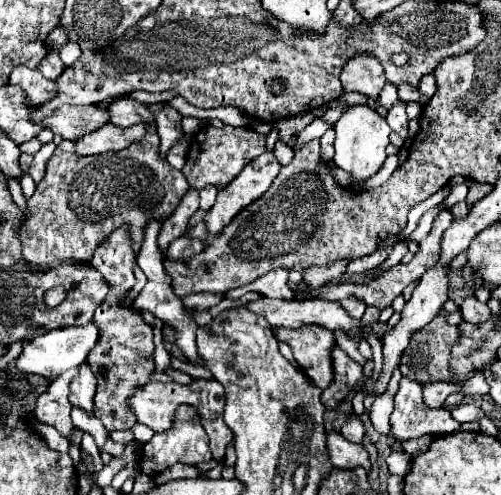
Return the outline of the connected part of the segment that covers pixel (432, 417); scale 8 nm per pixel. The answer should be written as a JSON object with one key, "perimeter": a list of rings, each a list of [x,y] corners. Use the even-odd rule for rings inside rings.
{"perimeter":[[[406,377],[400,381],[390,415],[390,433],[396,441],[418,439],[426,433],[450,435],[456,431],[460,431],[460,423],[452,419],[450,411],[428,409],[424,405],[420,383]]]}

